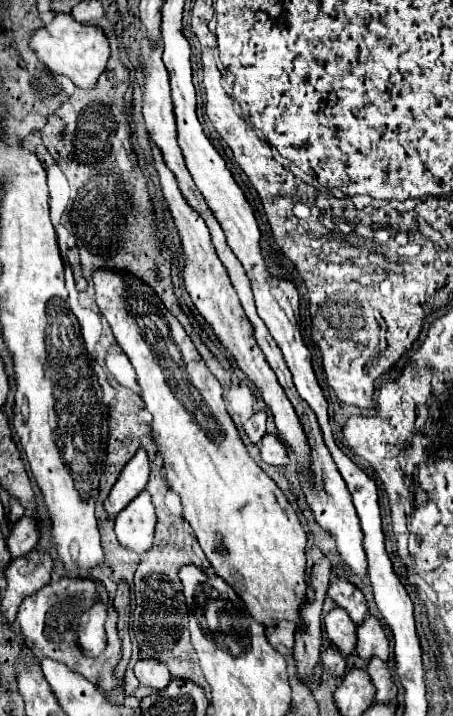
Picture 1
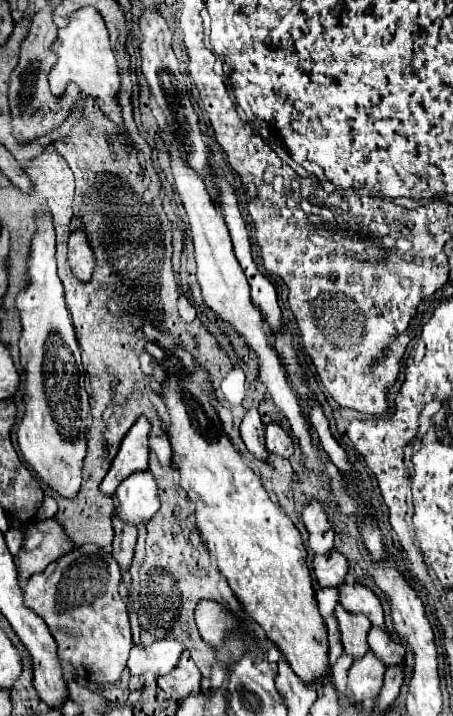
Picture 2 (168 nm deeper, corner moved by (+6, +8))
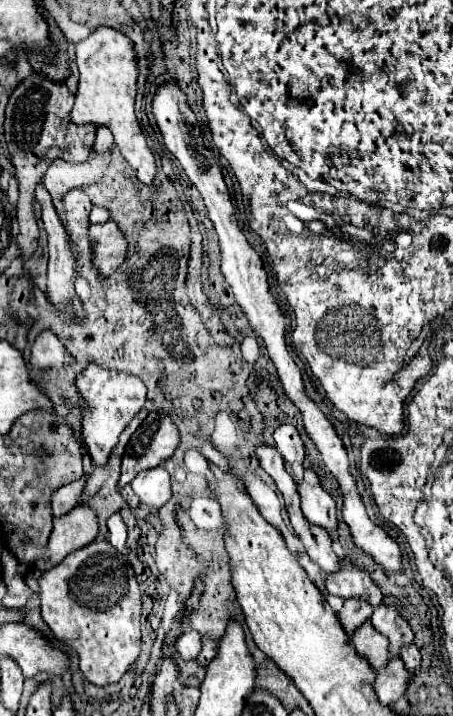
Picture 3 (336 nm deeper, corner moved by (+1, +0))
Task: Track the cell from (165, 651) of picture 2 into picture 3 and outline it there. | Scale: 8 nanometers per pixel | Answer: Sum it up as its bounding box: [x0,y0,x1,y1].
[175,629,201,661]

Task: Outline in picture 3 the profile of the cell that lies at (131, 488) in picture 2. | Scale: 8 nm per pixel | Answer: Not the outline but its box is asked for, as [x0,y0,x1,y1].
[131,465,171,509]

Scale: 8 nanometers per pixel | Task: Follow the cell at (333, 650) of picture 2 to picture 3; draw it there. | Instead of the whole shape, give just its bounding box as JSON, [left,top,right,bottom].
[339,597,373,635]

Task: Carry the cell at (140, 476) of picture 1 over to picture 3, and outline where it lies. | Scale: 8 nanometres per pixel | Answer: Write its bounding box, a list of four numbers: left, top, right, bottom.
[119,411,179,487]

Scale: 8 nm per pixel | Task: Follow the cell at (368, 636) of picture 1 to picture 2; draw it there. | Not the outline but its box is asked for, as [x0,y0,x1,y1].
[340,583,384,627]

